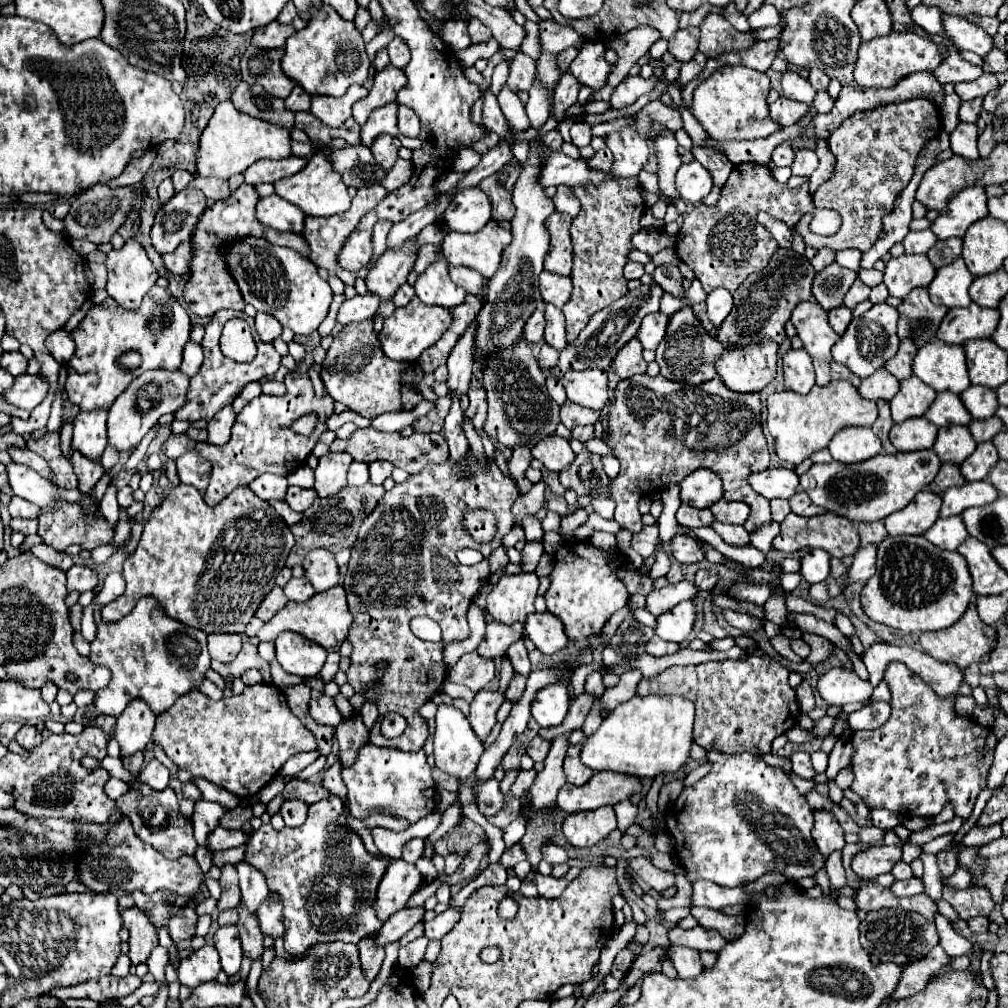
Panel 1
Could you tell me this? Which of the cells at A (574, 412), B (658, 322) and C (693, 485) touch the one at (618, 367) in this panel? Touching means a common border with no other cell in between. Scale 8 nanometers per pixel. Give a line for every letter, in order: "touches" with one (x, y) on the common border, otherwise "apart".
A: apart
B: touches (640, 342)
C: apart

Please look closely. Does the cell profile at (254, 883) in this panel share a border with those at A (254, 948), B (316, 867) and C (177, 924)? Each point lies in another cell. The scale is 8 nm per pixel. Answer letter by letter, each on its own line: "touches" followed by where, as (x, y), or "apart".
A: touches (247, 911)
B: touches (261, 874)
C: apart

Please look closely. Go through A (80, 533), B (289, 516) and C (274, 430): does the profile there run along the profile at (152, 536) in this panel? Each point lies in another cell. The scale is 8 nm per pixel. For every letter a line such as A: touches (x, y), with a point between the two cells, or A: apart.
A: apart
B: touches (278, 514)
C: touches (223, 499)

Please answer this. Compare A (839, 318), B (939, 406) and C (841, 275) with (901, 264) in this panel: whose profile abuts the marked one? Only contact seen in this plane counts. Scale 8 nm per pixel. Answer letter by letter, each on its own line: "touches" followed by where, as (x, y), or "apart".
A: apart
B: apart
C: apart

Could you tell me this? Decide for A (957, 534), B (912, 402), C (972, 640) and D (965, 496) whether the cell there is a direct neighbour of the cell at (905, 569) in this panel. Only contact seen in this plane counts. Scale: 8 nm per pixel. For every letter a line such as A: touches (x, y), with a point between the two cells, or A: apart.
A: touches (936, 545)
B: apart
C: touches (950, 626)
D: apart

